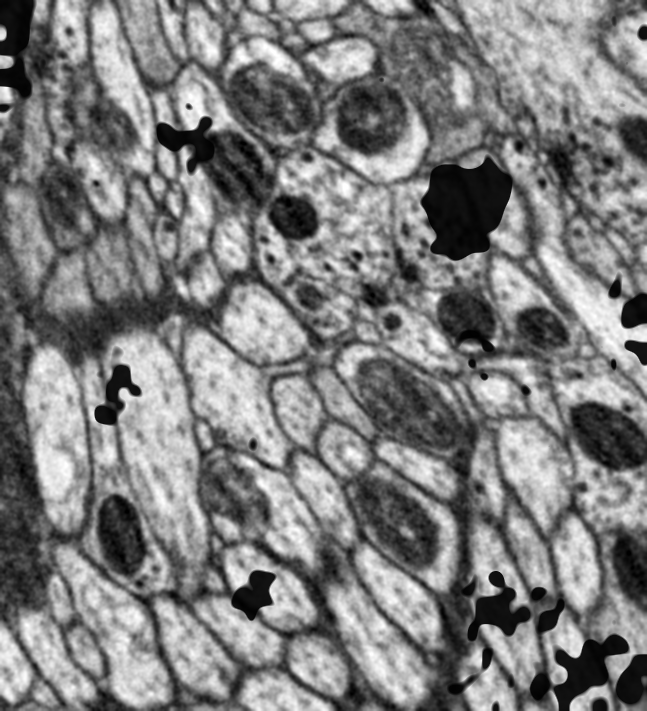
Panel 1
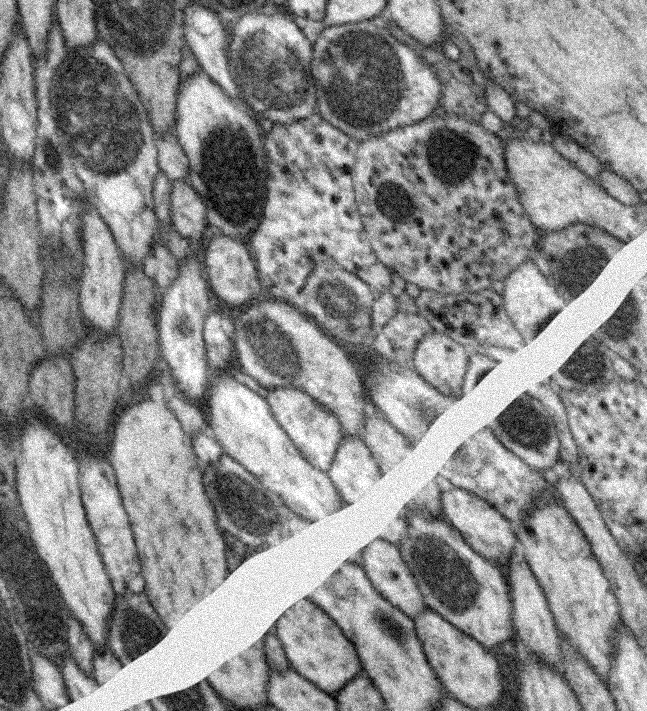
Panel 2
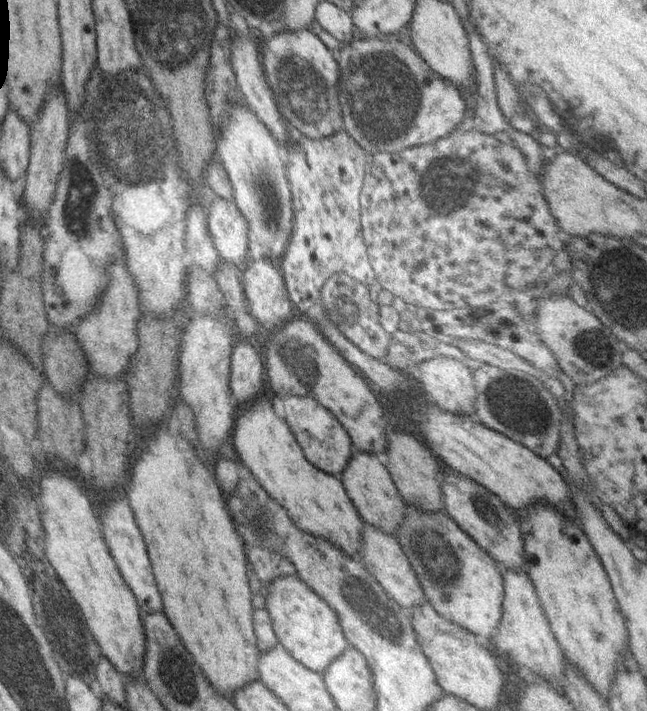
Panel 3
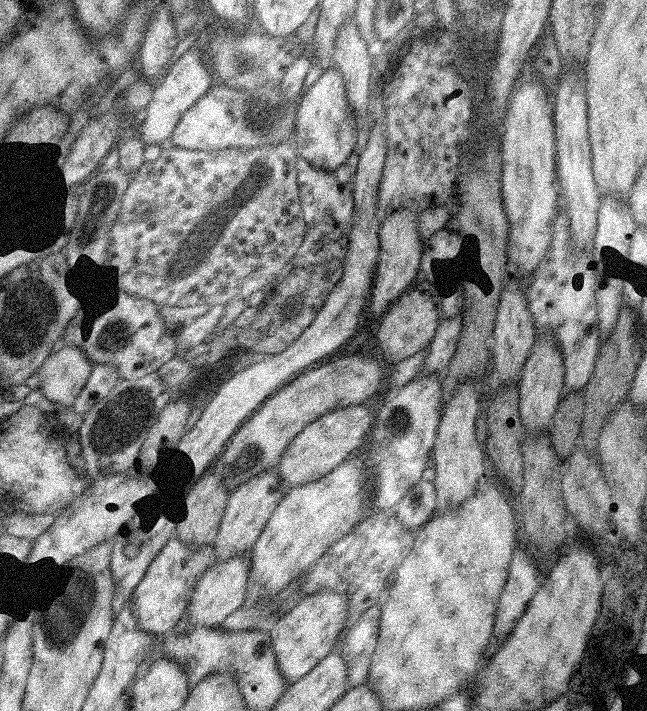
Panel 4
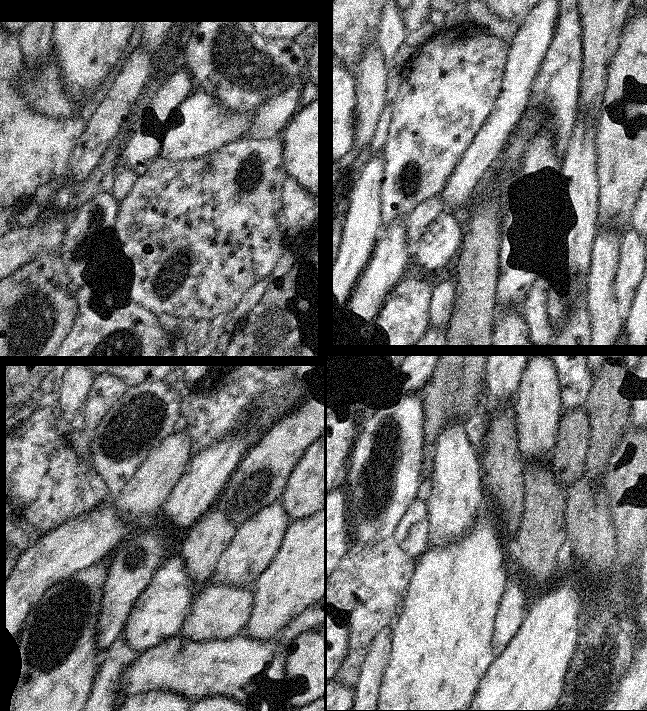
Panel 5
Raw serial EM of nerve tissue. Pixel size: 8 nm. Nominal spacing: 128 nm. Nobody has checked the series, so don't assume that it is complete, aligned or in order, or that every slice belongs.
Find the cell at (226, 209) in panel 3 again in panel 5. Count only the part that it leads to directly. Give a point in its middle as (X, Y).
(444, 236)

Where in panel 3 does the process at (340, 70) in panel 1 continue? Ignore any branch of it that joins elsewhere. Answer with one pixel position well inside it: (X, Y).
(387, 8)

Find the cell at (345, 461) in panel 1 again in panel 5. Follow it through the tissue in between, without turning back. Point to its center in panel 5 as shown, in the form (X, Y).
(258, 543)

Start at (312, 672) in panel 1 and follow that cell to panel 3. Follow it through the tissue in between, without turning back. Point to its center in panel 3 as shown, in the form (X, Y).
(348, 681)

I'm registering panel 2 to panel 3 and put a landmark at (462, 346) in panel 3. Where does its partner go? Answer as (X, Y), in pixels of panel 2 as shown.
(458, 340)

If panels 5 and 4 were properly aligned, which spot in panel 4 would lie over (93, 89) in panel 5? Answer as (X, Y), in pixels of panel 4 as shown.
(103, 71)

